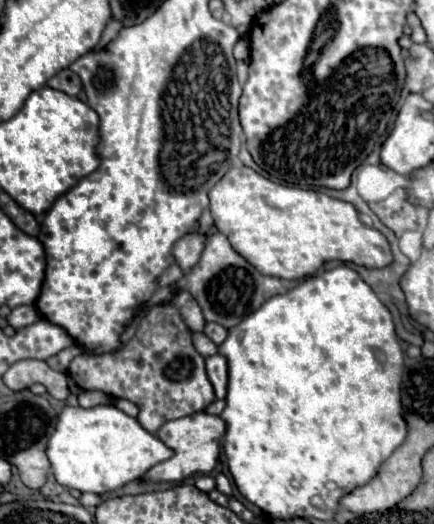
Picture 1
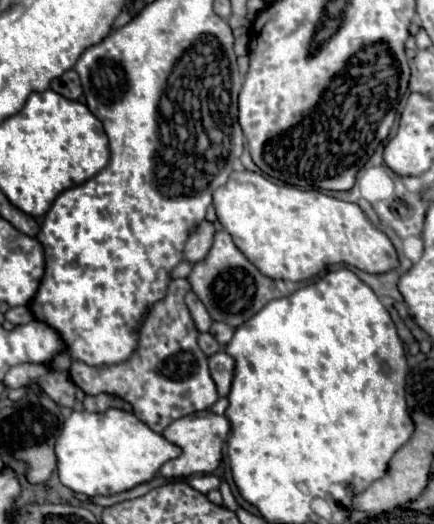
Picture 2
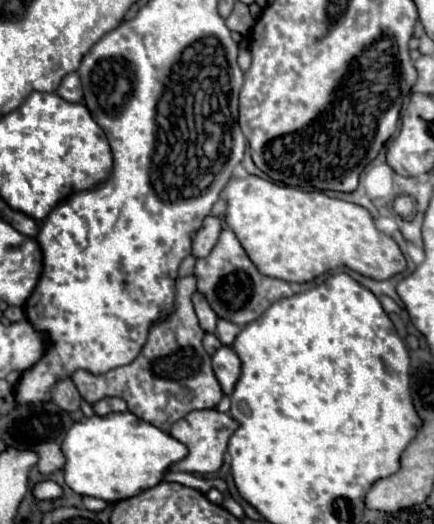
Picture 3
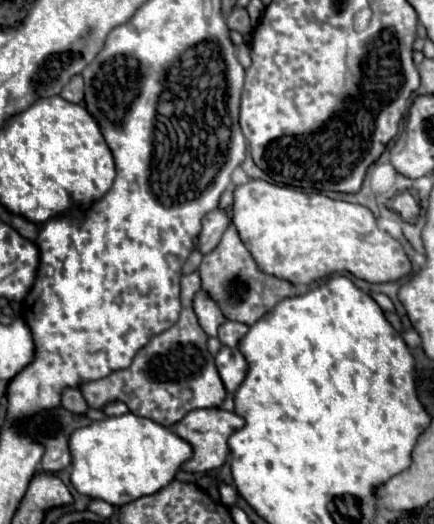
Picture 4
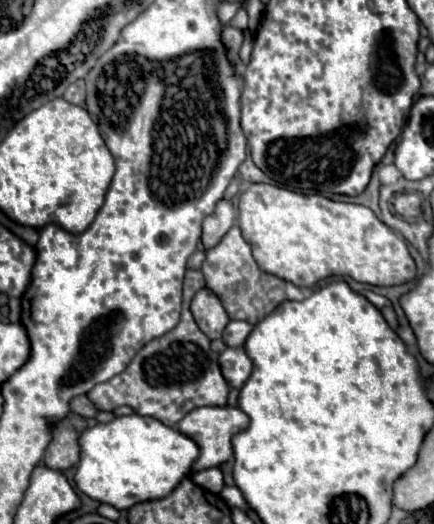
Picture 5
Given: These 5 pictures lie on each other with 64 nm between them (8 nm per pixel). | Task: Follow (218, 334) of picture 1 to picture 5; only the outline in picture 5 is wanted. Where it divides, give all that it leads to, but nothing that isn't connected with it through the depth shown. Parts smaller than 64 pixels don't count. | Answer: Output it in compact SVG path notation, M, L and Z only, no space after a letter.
M232 320L226 328L224 328L224 336L222 340L228 346L242 346L246 342L246 338L252 332L252 324L244 322L244 320Z

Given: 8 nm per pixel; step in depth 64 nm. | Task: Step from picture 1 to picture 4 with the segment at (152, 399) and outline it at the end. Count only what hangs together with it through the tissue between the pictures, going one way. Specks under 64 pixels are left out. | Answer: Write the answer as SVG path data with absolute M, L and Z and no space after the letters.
M192 272L182 276L182 312L180 320L166 332L154 336L132 360L126 370L112 372L110 376L82 386L82 396L90 408L102 410L110 402L124 402L136 416L150 418L166 428L180 422L190 410L218 408L226 398L226 388L208 352L208 336L200 328L192 310L192 298L200 290L200 274Z

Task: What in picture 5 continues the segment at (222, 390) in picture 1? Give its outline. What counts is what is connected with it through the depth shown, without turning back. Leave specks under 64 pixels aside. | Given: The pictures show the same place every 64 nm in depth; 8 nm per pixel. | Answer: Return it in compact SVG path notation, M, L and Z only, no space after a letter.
M238 346L238 348L226 348L220 354L218 362L220 362L224 378L234 388L242 388L242 384L250 378L250 372L252 372L252 366L254 366L252 360L250 360L250 356L246 354L246 350L242 346Z

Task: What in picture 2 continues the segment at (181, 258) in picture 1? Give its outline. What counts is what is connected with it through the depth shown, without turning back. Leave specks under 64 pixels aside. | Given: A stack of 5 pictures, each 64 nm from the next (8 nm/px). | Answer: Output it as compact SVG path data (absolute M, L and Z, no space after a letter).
M204 220L204 222L190 234L190 238L188 238L188 242L186 242L186 250L184 250L184 256L186 256L188 262L196 264L196 262L200 262L200 260L206 258L210 246L212 246L212 242L214 242L214 232L216 232L214 224L208 222L208 220Z

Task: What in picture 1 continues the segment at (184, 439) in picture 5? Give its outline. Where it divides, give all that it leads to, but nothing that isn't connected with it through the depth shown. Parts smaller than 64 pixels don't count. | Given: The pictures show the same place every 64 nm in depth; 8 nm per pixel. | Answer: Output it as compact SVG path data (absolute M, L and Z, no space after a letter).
M108 404L88 410L80 406L66 406L60 412L54 434L48 440L46 454L50 458L52 472L62 486L76 488L80 492L106 494L128 482L144 478L152 466L172 458L174 450L170 450L154 434L146 432L136 418Z

